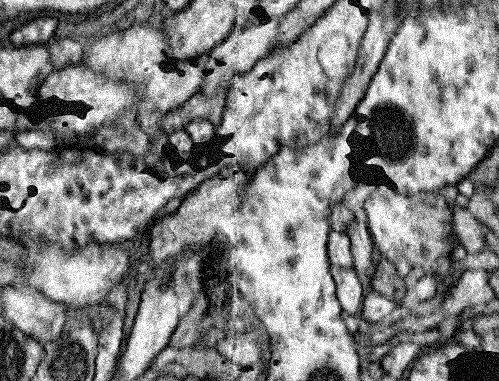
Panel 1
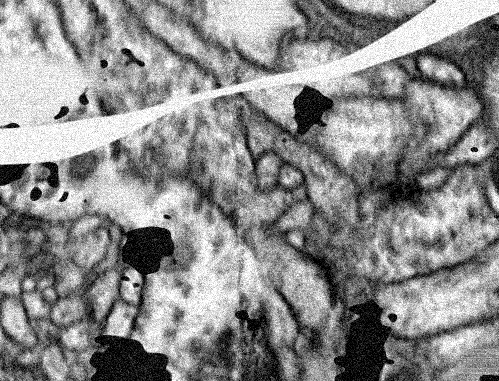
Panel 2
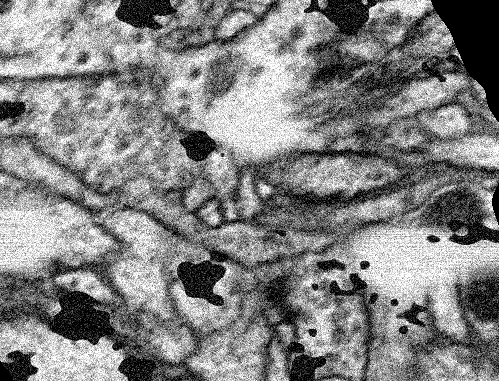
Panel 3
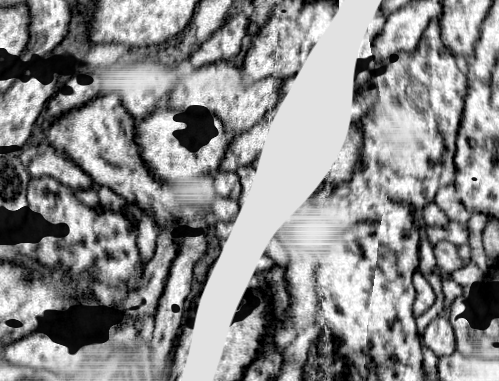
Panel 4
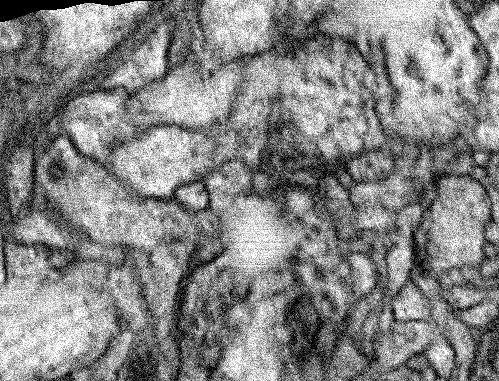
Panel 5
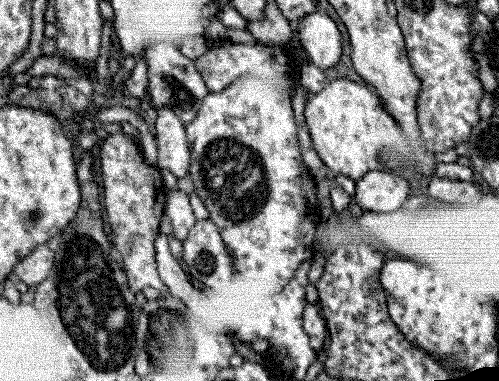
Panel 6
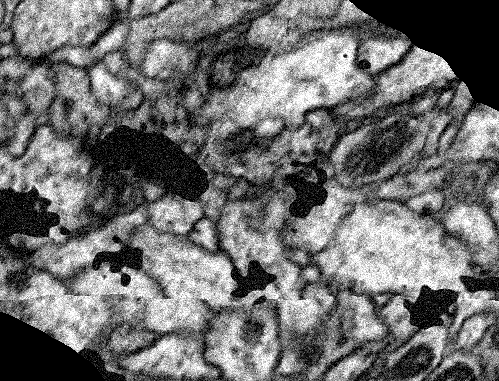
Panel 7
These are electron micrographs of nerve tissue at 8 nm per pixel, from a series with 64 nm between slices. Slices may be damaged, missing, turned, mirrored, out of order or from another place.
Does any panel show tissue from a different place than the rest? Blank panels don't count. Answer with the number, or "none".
6

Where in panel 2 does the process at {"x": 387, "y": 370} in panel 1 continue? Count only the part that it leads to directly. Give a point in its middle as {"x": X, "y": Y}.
{"x": 54, "y": 369}

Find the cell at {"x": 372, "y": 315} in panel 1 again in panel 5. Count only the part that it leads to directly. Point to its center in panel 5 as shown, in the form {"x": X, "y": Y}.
{"x": 465, "y": 297}

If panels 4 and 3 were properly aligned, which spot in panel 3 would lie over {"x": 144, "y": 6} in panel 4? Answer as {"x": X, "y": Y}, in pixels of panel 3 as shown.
{"x": 92, "y": 377}

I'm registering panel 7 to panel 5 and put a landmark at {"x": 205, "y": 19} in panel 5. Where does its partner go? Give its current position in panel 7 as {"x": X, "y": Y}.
{"x": 99, "y": 340}

